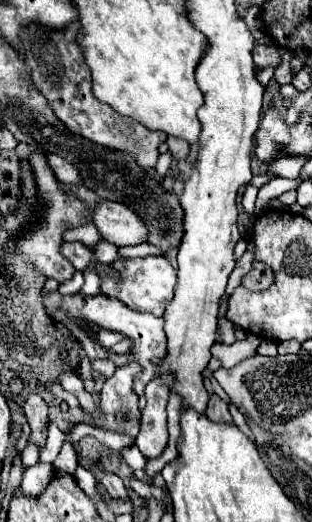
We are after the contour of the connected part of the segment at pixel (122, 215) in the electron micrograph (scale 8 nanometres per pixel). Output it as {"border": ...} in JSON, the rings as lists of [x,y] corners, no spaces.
{"border":[[[103,201],[93,215],[93,223],[105,241],[119,247],[141,245],[147,241],[149,229],[145,221],[127,205]]]}

